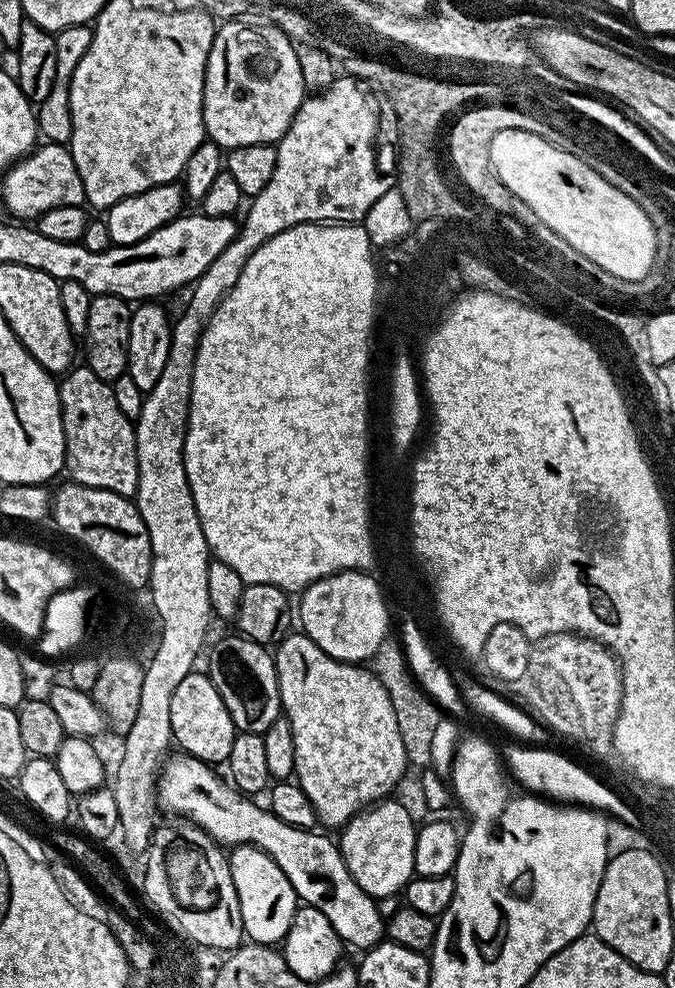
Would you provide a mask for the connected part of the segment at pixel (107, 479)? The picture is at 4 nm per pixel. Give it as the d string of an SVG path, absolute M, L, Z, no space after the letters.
M76 366L59 381L58 387L67 475L72 475L69 477L77 484L135 497L138 486L136 429L133 421L118 408L112 384L98 378L87 366Z

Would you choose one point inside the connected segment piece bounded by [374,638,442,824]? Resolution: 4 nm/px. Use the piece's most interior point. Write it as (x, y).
(418, 717)

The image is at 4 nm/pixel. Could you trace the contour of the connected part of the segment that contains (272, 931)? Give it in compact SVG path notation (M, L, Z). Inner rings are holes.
M250 844L233 847L228 861L234 886L238 894L238 902L242 910L244 934L249 941L276 946L290 930L292 919L298 907L298 897L294 886L282 874L282 870L260 848Z

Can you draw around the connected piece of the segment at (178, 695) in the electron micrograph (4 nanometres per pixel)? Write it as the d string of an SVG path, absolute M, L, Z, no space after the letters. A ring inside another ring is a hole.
M193 670L189 676L182 678L182 682L178 682L174 698L170 698L170 726L173 741L181 744L187 755L203 760L209 766L220 766L227 761L237 734L226 710L226 702L222 702L222 694L218 694L212 677L200 670Z

